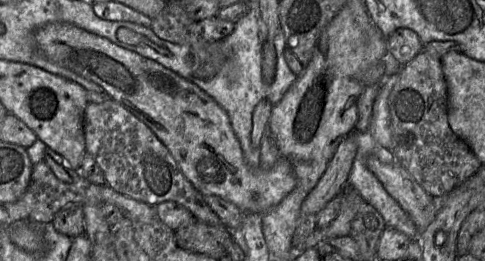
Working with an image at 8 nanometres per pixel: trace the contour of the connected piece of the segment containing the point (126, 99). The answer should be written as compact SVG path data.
M48 23L41 26L35 31L35 42L48 61L97 84L110 99L123 105L144 122L167 147L183 175L202 195L215 195L232 202L243 213L263 215L295 188L296 176L287 158L281 156L268 170L249 166L227 112L198 86L161 64L69 23Z

